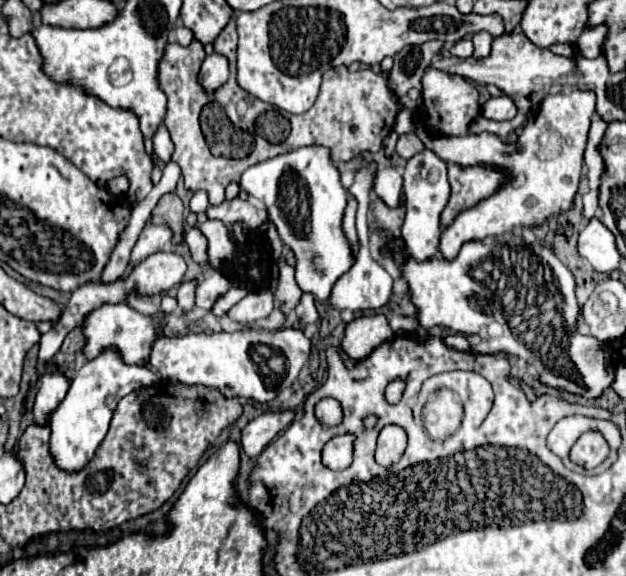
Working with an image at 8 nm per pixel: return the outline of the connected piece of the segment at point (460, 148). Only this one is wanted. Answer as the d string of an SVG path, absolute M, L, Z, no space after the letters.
M570 90L560 94L548 94L540 112L530 120L518 140L518 146L506 144L504 138L496 134L466 134L460 138L446 138L432 132L425 126L417 127L417 135L425 148L434 150L444 162L456 166L490 166L504 172L524 172L524 184L514 188L512 184L502 184L490 198L480 200L476 206L462 210L450 226L442 232L440 252L446 260L452 260L464 242L484 240L486 236L496 236L508 232L514 226L534 226L544 222L550 214L558 214L572 206L578 192L578 180L582 170L582 154L588 138L590 118L596 110L596 94L590 90Z

